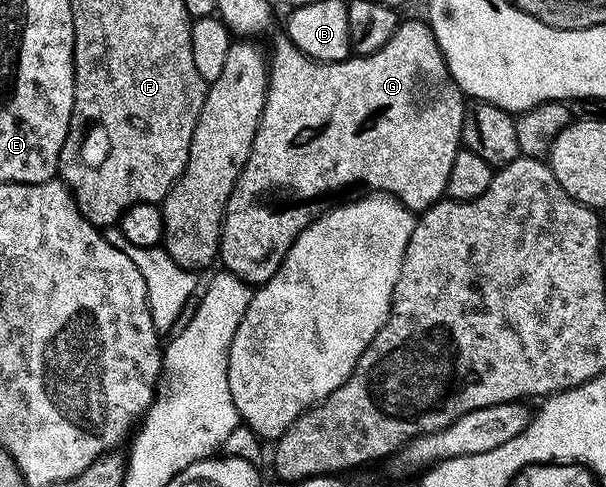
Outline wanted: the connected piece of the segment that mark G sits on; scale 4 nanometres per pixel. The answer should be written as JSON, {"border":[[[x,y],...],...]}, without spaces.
{"border":[[[422,18],[400,22],[399,28],[389,37],[389,41],[377,53],[372,55],[356,55],[337,61],[336,63],[318,63],[310,59],[305,53],[297,50],[291,40],[280,37],[275,48],[269,51],[269,70],[267,73],[267,96],[263,106],[263,115],[259,119],[259,128],[253,137],[253,145],[241,173],[237,177],[237,185],[233,185],[233,193],[227,202],[225,217],[223,218],[223,232],[219,238],[218,262],[222,270],[229,271],[237,278],[243,279],[250,285],[262,285],[269,282],[283,263],[283,258],[289,253],[293,241],[305,230],[314,219],[318,219],[328,210],[334,195],[342,193],[346,187],[356,183],[359,187],[367,187],[368,192],[392,195],[397,202],[408,207],[413,213],[428,211],[434,203],[439,202],[447,194],[449,173],[453,170],[453,157],[461,149],[463,134],[463,109],[465,96],[463,90],[457,86],[455,79],[447,72],[447,62],[433,37],[430,26]]]}

